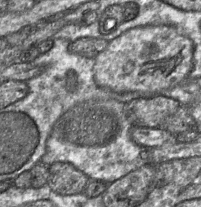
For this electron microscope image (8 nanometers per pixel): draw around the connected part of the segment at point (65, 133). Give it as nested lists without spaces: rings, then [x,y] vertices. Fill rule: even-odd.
[[[91,100],[66,111],[54,124],[41,163],[70,163],[89,179],[110,184],[147,164],[146,150],[131,137],[134,125],[126,115],[126,105],[117,100]]]

